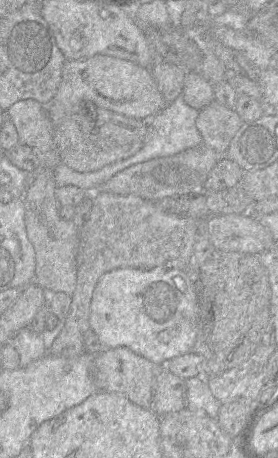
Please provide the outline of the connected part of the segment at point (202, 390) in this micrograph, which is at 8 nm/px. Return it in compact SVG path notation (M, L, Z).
M201 375L186 379L186 408L216 419L221 404L212 394L207 380Z

